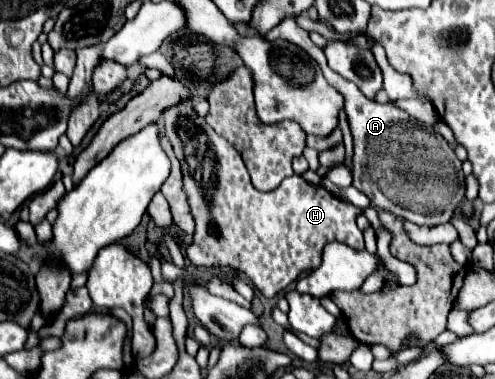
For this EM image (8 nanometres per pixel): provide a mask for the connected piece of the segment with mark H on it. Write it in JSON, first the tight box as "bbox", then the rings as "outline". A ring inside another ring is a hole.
{"bbox":[162,100,364,298],"outline":[[[184,100],[184,104],[176,104],[176,108],[168,108],[168,112],[162,112],[162,122],[174,154],[180,160],[184,192],[188,196],[188,204],[196,222],[192,244],[186,248],[192,264],[230,266],[238,272],[244,272],[266,298],[274,298],[304,270],[320,266],[322,248],[328,242],[342,242],[356,250],[364,248],[362,230],[356,226],[356,216],[360,214],[360,210],[356,206],[344,204],[324,186],[308,184],[294,174],[272,192],[260,192],[252,188],[250,174],[240,154],[234,150],[232,144],[228,144],[228,140],[216,134],[216,130],[210,128],[210,124],[206,124],[202,116],[194,112],[192,100]]]}

